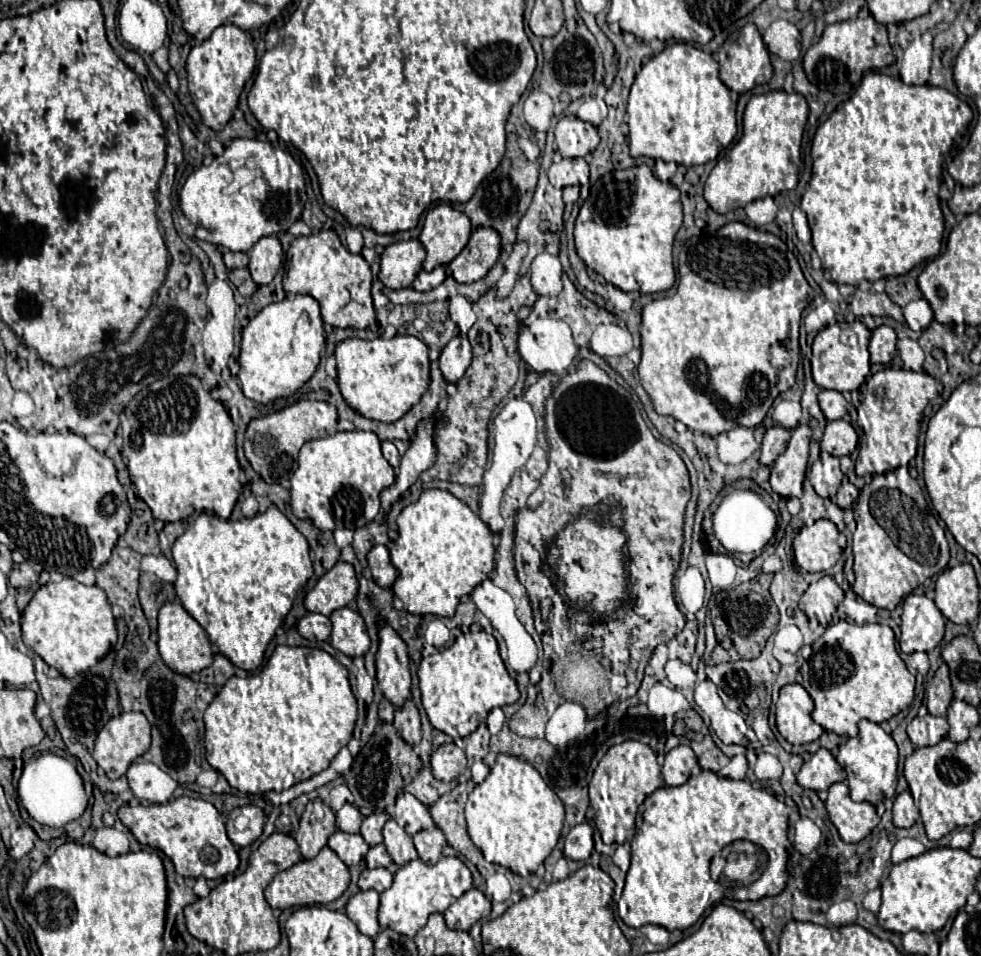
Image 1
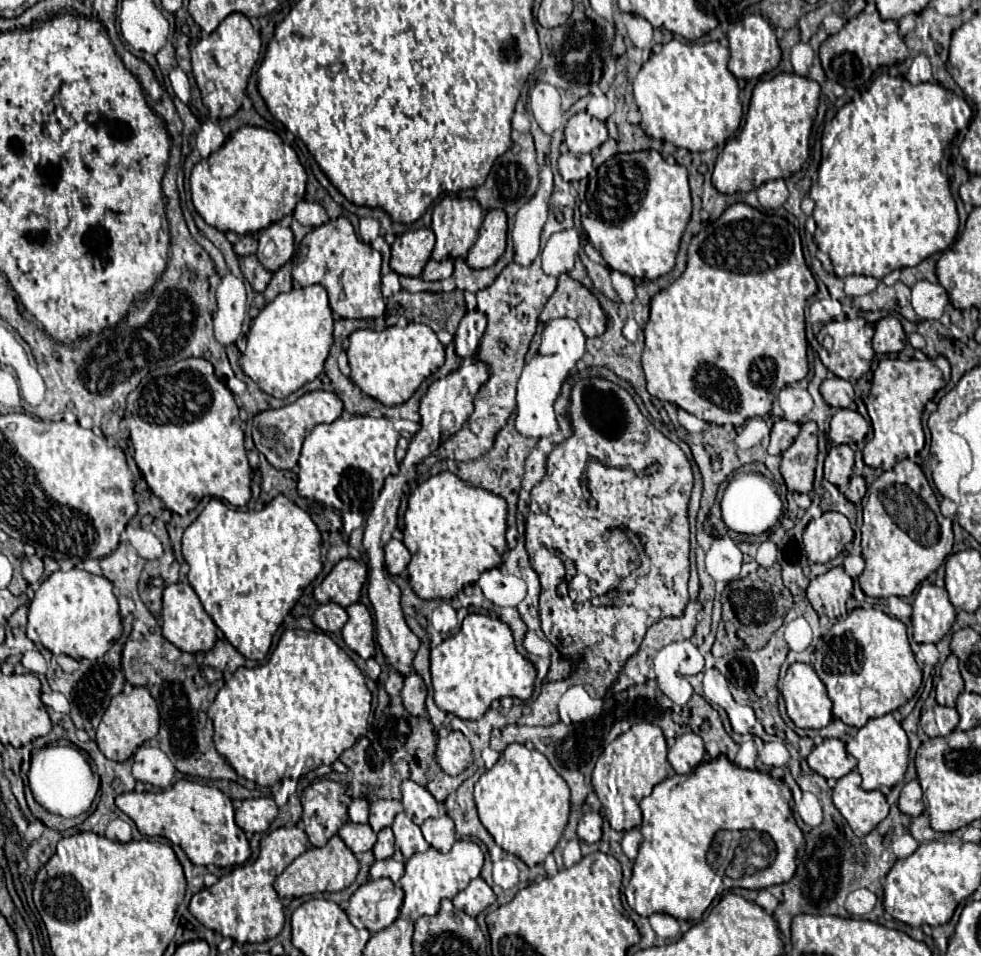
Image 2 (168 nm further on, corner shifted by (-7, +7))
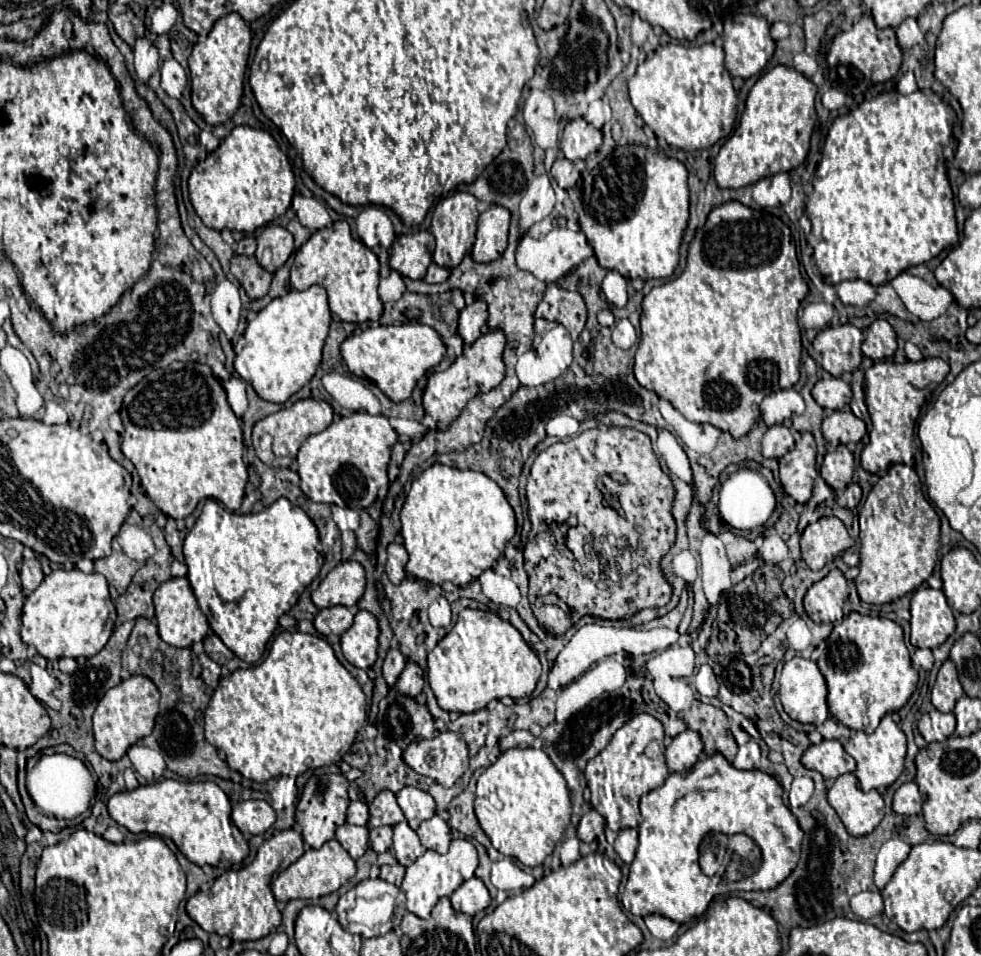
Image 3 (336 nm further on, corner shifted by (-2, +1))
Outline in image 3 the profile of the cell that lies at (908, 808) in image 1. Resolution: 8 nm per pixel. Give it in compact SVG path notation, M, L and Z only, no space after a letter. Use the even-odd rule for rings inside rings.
M915 781L903 783L893 795L893 809L899 815L919 815L923 807L923 797Z

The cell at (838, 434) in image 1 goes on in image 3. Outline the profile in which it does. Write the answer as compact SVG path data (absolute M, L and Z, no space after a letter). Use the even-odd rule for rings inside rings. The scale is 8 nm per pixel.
M833 411L823 419L823 437L829 445L857 443L865 435L865 423L853 411Z

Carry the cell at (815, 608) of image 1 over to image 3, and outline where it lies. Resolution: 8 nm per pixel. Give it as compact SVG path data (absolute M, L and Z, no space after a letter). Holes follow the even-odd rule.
M833 569L827 577L809 587L805 595L805 611L815 623L841 622L847 597L847 581L839 569Z

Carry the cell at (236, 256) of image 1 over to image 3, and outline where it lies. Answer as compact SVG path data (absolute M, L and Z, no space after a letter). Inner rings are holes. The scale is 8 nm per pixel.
M247 235L247 237L241 237L241 239L237 241L237 249L235 249L235 253L239 253L239 255L253 255L253 253L255 253L255 247L257 247L255 237Z

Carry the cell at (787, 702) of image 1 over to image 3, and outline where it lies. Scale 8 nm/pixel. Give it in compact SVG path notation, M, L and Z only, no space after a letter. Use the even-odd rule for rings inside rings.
M793 657L791 661L785 663L785 667L781 671L779 699L785 707L785 711L789 713L789 717L795 719L795 721L821 725L829 717L829 711L827 711L827 683L825 683L825 677L819 671L817 663L811 661L811 659Z

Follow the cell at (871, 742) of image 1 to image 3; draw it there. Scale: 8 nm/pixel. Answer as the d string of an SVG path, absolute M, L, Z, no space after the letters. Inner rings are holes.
M885 715L879 723L879 727L867 735L863 731L857 731L851 739L845 743L845 751L857 761L855 777L861 783L863 791L879 789L879 787L889 787L901 773L905 765L905 751L907 751L907 739L901 727L891 719L891 715Z

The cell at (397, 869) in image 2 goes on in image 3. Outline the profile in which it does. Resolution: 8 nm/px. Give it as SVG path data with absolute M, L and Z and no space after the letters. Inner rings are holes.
M383 865L381 867L381 879L389 881L389 883L395 883L397 887L401 885L403 877L405 877L405 869L401 865Z

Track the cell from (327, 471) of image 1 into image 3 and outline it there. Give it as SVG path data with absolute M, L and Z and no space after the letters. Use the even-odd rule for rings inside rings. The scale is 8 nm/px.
M353 413L349 417L334 415L325 431L309 435L299 449L301 491L317 501L331 505L347 505L351 509L371 507L387 489L387 463L391 447L397 443L397 433L385 415Z

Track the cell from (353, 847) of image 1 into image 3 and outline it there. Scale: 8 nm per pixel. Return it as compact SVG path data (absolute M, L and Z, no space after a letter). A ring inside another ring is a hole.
M345 823L345 825L337 827L335 837L349 851L349 855L353 859L361 857L367 851L367 845L369 845L369 831L367 831L367 827L357 827L357 825Z

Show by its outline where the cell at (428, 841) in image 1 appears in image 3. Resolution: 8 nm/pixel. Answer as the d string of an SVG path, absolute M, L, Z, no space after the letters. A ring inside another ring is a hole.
M433 815L431 819L423 821L417 829L417 835L427 849L433 849L437 853L445 853L453 839L449 825L439 815Z

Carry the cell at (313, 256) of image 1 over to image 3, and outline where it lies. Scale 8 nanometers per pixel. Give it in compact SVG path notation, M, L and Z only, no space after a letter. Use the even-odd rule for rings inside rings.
M335 221L331 227L315 231L309 241L295 253L291 267L291 283L303 291L311 285L325 287L329 295L329 307L341 321L363 323L379 321L383 315L383 303L377 295L379 285L379 261L377 255L361 241L353 239L347 221Z

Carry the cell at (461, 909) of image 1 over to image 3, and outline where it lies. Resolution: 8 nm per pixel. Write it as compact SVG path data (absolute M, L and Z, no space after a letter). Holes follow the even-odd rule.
M471 877L469 881L465 881L459 889L453 891L453 895L449 899L451 899L451 905L455 911L463 911L467 915L475 915L491 903L491 895L489 895L485 883L477 877Z

